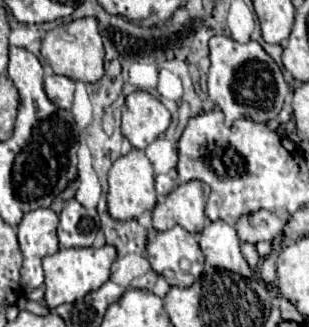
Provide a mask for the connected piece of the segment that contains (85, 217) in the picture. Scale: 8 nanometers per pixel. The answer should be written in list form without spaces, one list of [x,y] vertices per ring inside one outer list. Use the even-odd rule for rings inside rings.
[[[75,198],[65,202],[59,214],[59,244],[63,248],[87,248],[99,232],[99,216],[95,210],[83,208]]]

